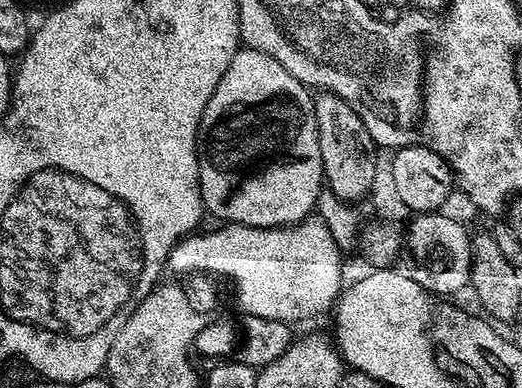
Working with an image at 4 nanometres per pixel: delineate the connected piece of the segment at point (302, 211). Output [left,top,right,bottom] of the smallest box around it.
[198,48,324,229]

